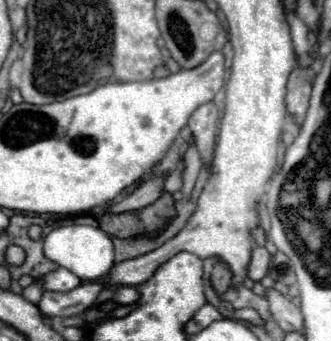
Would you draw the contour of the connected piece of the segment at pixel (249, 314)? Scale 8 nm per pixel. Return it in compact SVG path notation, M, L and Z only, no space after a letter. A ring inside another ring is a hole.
M240 309L234 313L234 319L250 323L250 325L264 325L264 321L260 321L260 315L254 309Z

